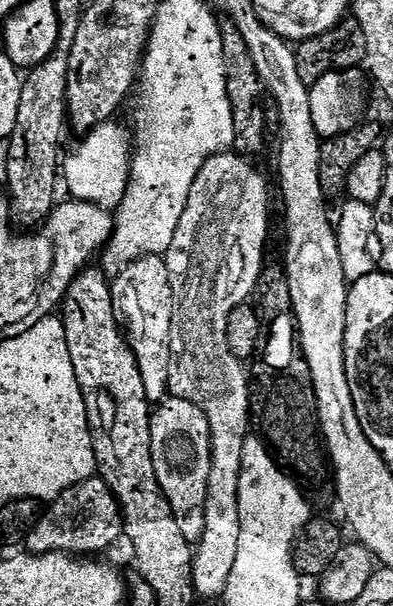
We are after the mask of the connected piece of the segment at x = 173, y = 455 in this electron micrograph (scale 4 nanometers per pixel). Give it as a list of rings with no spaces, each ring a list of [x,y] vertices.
[[[164,398],[151,415],[151,447],[157,480],[175,509],[185,536],[192,540],[202,538],[211,475],[211,424],[206,411],[184,398]]]

